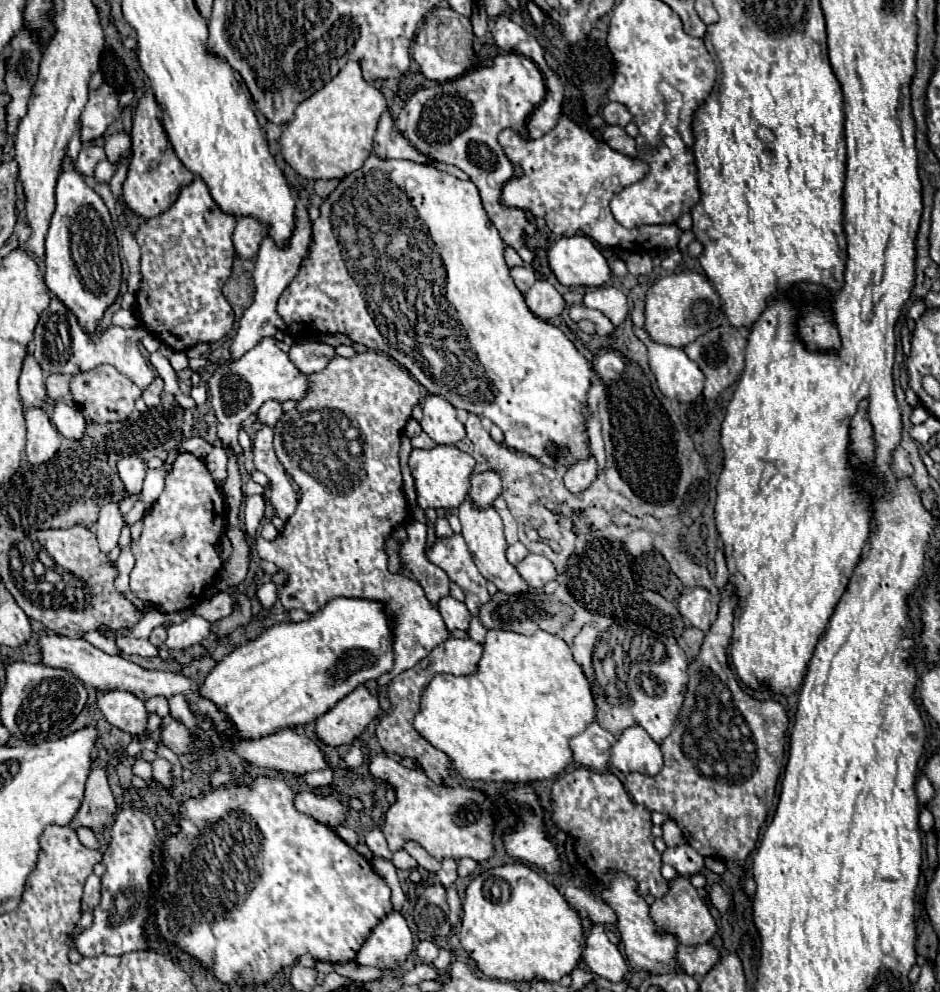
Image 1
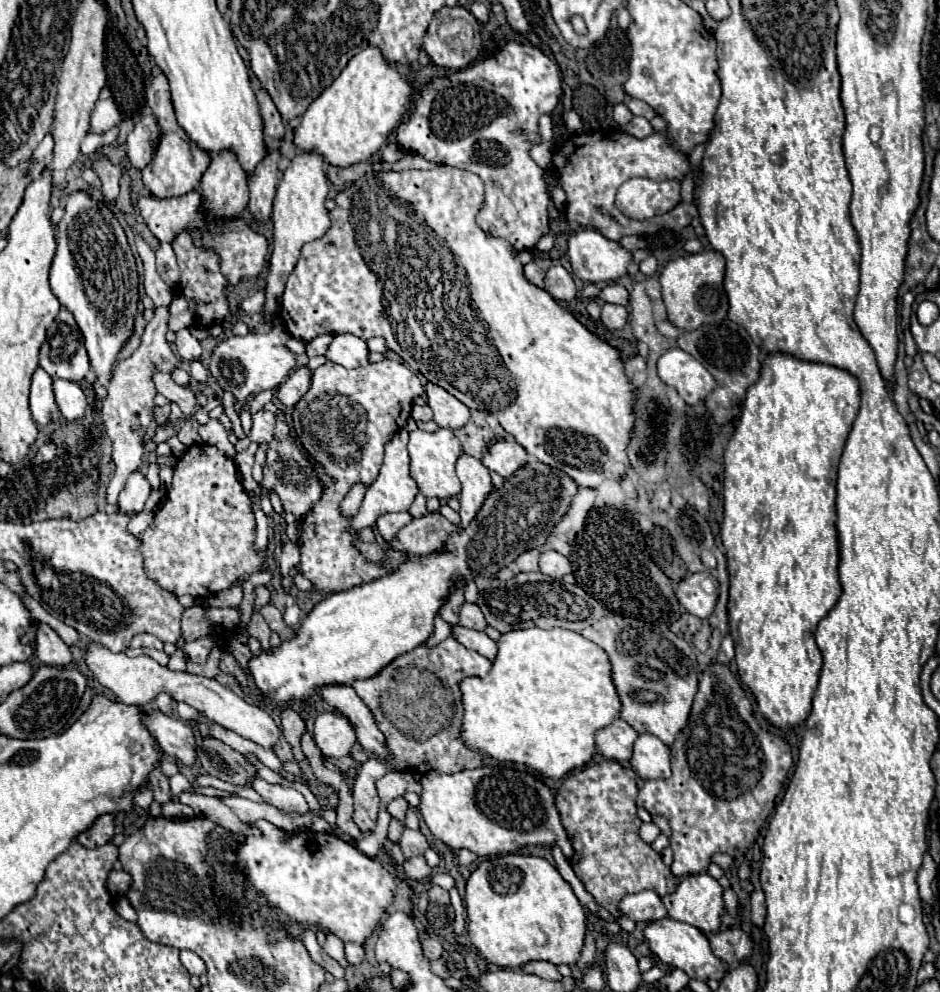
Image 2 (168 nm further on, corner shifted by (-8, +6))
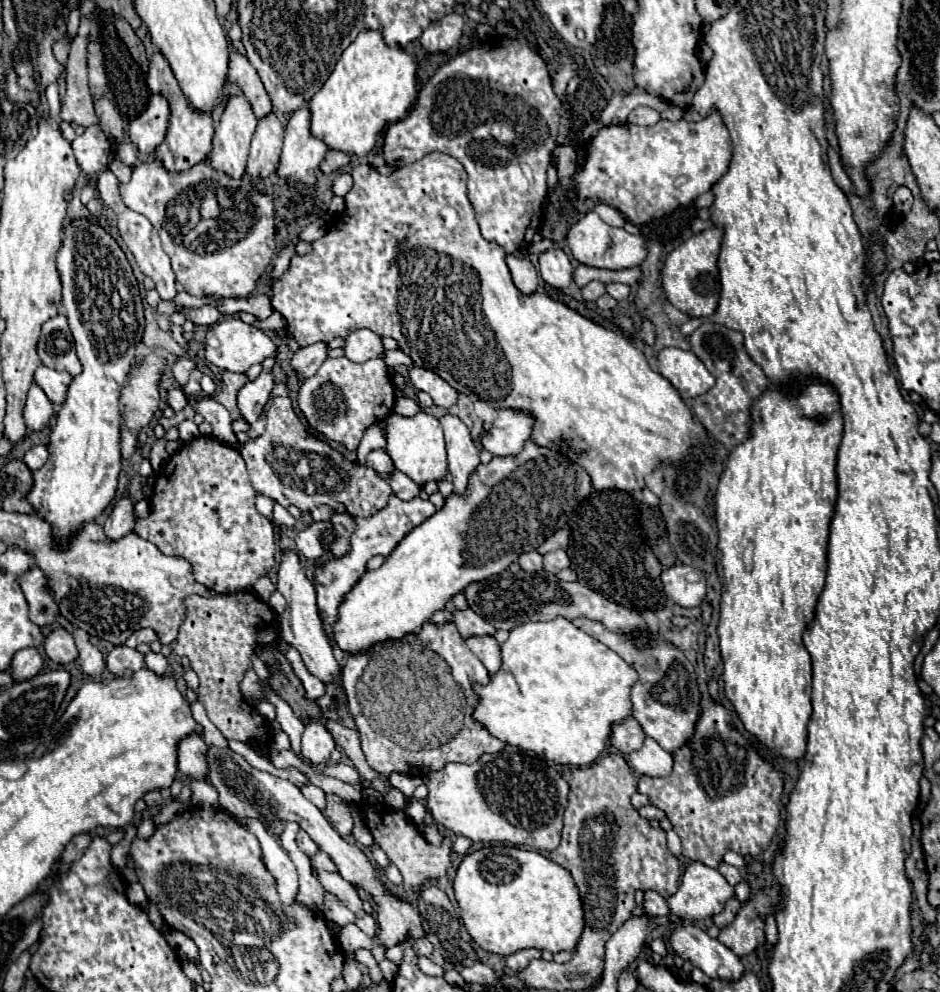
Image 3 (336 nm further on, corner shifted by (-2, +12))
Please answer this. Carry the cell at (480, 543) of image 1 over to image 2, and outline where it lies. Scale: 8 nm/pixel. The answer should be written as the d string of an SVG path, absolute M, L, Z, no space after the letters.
M462 452L456 462L456 474L462 484L460 490L460 516L462 526L468 526L474 514L482 508L482 502L486 500L486 494L494 490L490 482L488 468L468 452Z

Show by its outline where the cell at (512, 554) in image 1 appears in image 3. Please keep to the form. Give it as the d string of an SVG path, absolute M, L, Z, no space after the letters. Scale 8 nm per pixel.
M536 550L520 554L518 562L520 562L522 570L526 570L526 572L538 572L538 570L542 570L542 556Z

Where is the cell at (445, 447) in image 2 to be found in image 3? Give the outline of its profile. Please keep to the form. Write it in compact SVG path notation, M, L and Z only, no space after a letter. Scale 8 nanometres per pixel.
M420 412L412 418L402 418L398 414L390 414L386 418L388 422L388 454L394 462L394 466L404 472L408 478L412 478L418 486L424 486L430 480L440 482L448 472L446 462L446 448L444 448L444 434L440 428L440 422L426 412Z

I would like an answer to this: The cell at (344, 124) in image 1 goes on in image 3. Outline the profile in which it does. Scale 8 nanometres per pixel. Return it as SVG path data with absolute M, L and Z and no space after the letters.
M378 30L362 32L342 52L340 60L336 62L336 68L332 70L332 74L328 76L324 86L308 102L308 110L312 114L310 132L312 132L312 136L322 140L332 150L340 150L340 152L356 154L356 156L366 156L376 146L378 134L382 134L382 130L388 124L392 124L396 120L402 120L408 114L416 96L418 96L418 92L416 92L416 64L414 64L414 58L408 52L404 52L402 48L386 46L386 42L382 40L382 34Z

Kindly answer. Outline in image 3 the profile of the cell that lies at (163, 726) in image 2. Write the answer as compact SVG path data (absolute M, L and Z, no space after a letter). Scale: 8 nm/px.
M188 734L180 740L178 744L178 770L182 774L188 774L190 778L204 780L208 774L208 764L206 764L206 742L198 734Z

